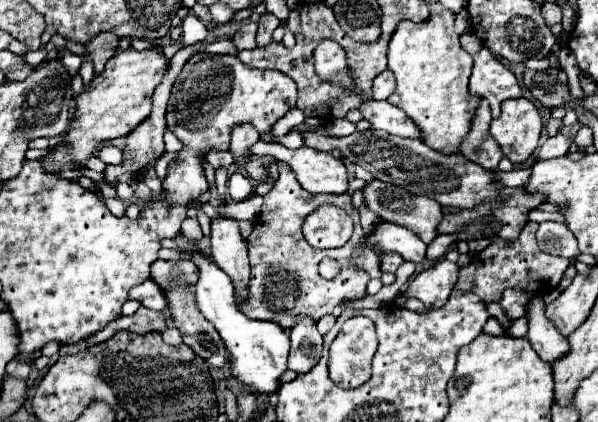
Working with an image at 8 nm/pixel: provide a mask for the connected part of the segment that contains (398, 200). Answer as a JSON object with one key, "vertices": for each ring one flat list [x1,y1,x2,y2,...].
{"vertices":[[372,180,364,186,364,202,372,212,382,216,386,222,394,222,394,224,400,224,400,226,406,226,408,230,412,230,416,236,420,236,420,240,424,244,430,244,438,236,438,224,442,222,444,210,436,200,432,200,428,196,416,196,394,184]]}

